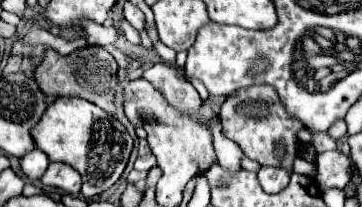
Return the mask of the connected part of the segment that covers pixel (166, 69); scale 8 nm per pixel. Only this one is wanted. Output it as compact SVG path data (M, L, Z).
M157 61L149 69L145 69L143 77L153 83L155 89L159 89L169 103L173 103L177 109L195 111L201 105L201 97L195 91L195 87L185 81L185 77L179 73L179 69L171 63Z

